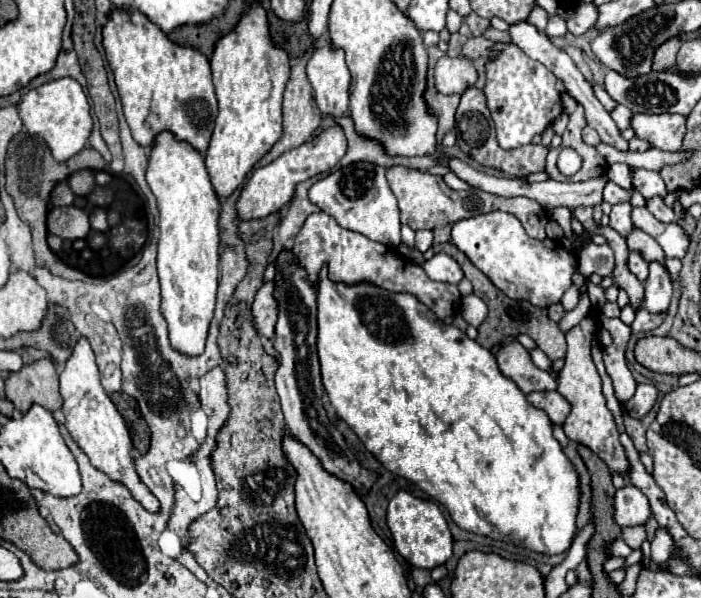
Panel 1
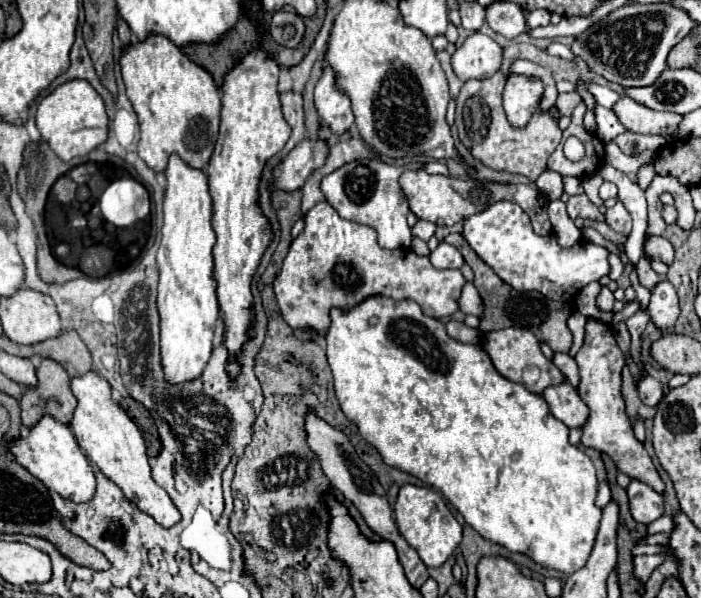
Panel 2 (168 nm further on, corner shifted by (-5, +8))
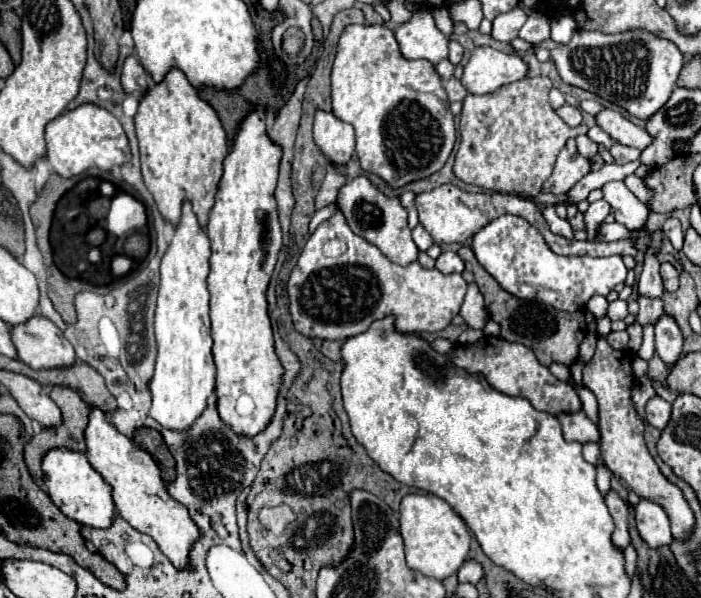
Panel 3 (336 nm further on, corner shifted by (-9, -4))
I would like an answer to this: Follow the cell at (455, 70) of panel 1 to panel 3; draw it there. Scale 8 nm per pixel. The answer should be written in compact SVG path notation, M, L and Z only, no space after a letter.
M478 46L464 66L460 82L472 94L490 94L504 84L524 78L526 72L528 68L520 56Z

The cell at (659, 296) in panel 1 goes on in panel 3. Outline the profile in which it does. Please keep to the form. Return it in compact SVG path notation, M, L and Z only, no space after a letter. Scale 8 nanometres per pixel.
M662 314L656 322L656 352L668 366L682 356L682 330L670 314Z

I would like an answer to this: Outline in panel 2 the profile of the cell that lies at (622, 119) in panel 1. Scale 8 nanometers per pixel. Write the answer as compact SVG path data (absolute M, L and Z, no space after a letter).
M588 84L588 88L590 88L590 94L594 96L596 104L606 106L606 108L612 108L616 104L616 100L620 98L620 94L616 94L614 90L604 88L604 86L598 86L598 84Z

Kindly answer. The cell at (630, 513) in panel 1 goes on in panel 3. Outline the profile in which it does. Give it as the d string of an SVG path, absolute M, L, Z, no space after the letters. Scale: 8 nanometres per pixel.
M640 500L638 506L634 508L634 512L636 512L638 532L650 548L658 548L662 544L672 542L668 516L658 504L654 504L650 500Z

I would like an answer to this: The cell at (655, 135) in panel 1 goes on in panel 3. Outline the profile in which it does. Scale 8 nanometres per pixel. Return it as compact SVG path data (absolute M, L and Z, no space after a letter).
M602 110L598 116L596 116L596 124L608 132L616 142L624 144L624 146L634 146L634 148L640 148L644 150L646 146L652 144L652 136L648 134L646 128L630 122L628 118L624 118L620 112L614 112L614 110Z

